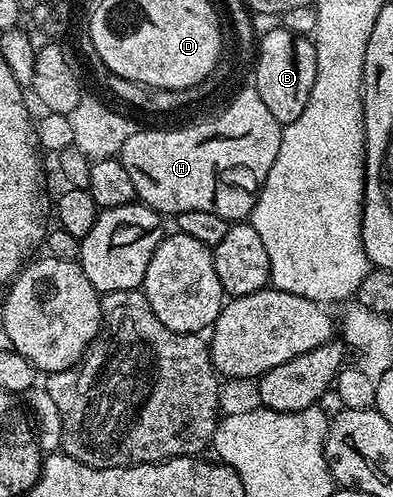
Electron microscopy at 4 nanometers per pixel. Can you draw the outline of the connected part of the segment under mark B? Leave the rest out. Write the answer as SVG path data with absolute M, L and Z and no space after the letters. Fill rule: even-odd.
M276 28L263 33L256 47L255 67L253 78L255 89L267 104L271 116L282 124L299 120L303 108L307 108L307 100L311 96L311 88L317 75L317 48L308 37L292 34L290 30Z

